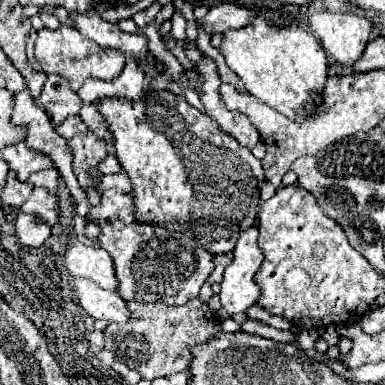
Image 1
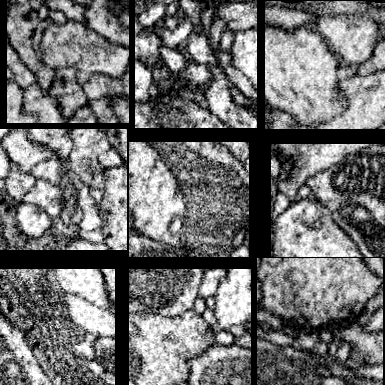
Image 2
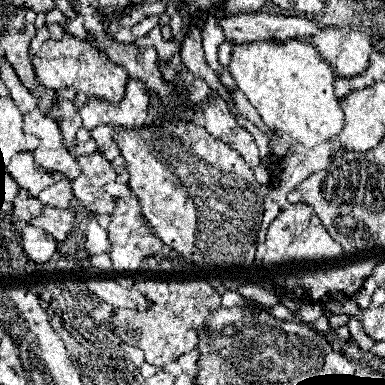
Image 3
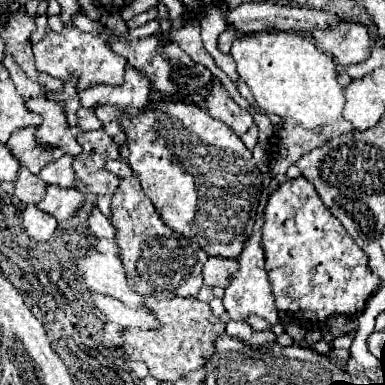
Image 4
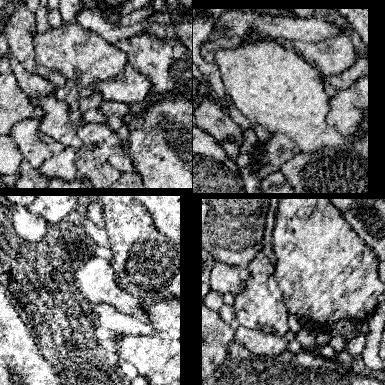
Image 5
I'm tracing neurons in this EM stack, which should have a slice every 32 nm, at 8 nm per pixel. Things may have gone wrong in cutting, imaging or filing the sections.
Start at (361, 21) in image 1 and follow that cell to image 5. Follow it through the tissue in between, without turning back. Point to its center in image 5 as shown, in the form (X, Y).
(334, 55)

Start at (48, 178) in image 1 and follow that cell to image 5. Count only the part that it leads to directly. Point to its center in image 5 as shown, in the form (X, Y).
(63, 166)

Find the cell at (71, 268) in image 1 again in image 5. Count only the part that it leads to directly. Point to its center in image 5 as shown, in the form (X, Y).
(95, 278)

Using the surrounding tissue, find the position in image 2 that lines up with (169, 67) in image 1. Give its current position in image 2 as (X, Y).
(175, 67)

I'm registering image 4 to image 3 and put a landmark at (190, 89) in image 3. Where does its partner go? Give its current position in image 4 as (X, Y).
(189, 74)

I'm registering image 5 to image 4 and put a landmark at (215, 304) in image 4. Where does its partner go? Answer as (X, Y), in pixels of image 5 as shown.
(224, 310)

